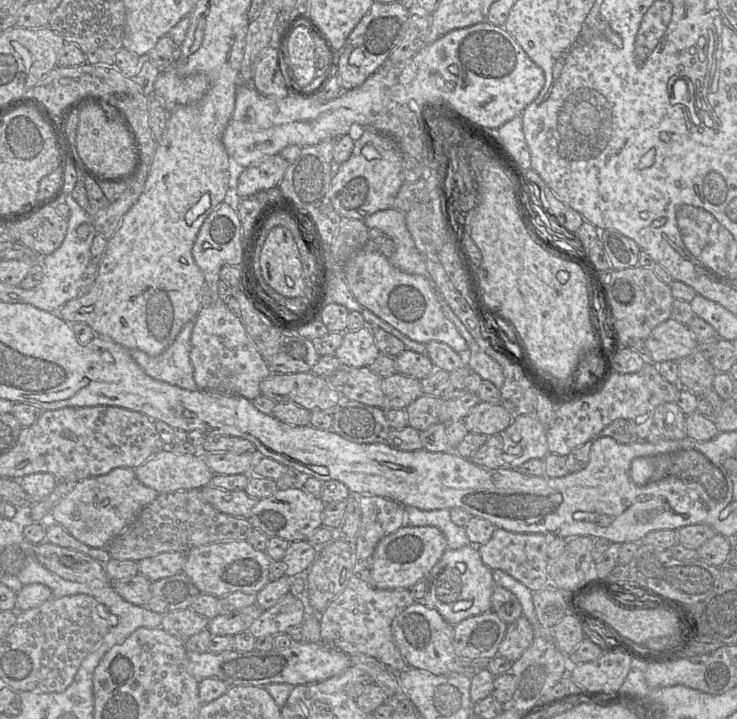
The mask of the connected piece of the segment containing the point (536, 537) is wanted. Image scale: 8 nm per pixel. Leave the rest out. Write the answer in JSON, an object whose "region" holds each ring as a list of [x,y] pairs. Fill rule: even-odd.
{"region":[[[496,528],[491,539],[477,546],[482,561],[491,569],[500,569],[524,584],[532,592],[541,590],[549,582],[547,556],[549,537],[533,533],[513,533]]]}

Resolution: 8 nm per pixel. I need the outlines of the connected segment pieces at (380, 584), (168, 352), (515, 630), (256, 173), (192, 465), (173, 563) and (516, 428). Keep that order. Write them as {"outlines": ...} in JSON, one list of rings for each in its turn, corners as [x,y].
{"outlines":[[[[402,526],[382,539],[372,557],[371,581],[378,589],[411,589],[424,580],[440,561],[448,544],[443,533],[433,526]]],[[[195,320],[188,321],[172,344],[160,355],[151,356],[139,349],[127,349],[129,355],[151,378],[180,388],[199,389],[190,361],[190,338]]],[[[522,615],[516,621],[508,624],[505,636],[499,645],[497,655],[515,662],[531,645],[535,638],[534,630]]],[[[281,155],[250,167],[238,170],[236,195],[239,198],[278,187],[290,163]]],[[[166,446],[142,465],[136,467],[137,479],[158,493],[201,489],[214,475],[205,461],[205,452],[177,454]]],[[[168,551],[138,561],[139,574],[152,582],[183,572],[185,552]]],[[[536,414],[513,418],[504,433],[511,442],[522,448],[522,454],[515,459],[506,454],[506,465],[510,468],[518,468],[531,459],[544,459],[550,453],[546,430]]]]}

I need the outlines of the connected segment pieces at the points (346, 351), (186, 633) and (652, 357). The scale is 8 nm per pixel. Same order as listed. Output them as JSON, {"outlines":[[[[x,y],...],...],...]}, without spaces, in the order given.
{"outlines":[[[[365,325],[357,331],[343,333],[343,342],[335,356],[342,366],[368,367],[380,355],[372,329]]],[[[190,608],[163,614],[161,627],[181,641],[207,629],[209,619],[195,613]]],[[[670,318],[658,325],[645,340],[649,361],[679,361],[697,350],[698,342],[688,326]]]]}

